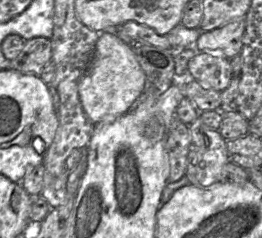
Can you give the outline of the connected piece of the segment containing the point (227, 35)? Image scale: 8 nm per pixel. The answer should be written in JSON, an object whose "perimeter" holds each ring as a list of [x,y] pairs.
{"perimeter":[[[246,18],[233,20],[211,31],[201,32],[194,48],[230,59],[241,52]]]}

